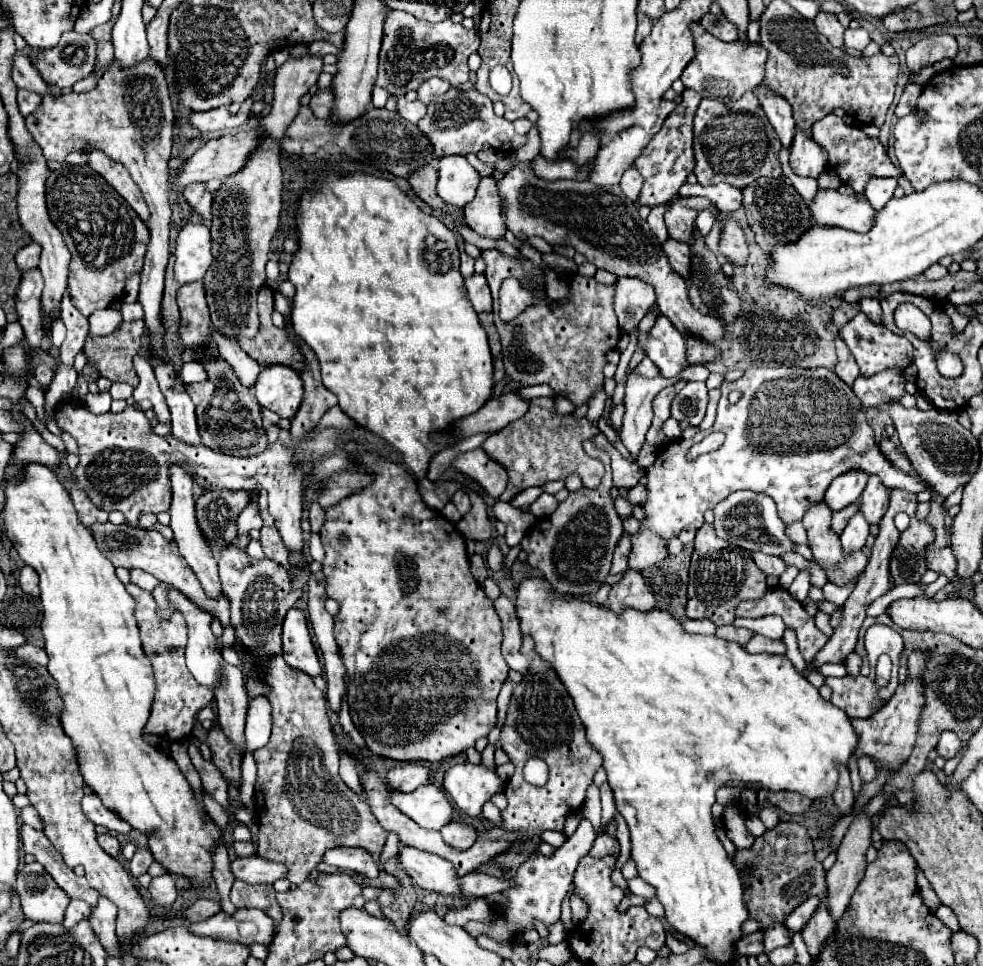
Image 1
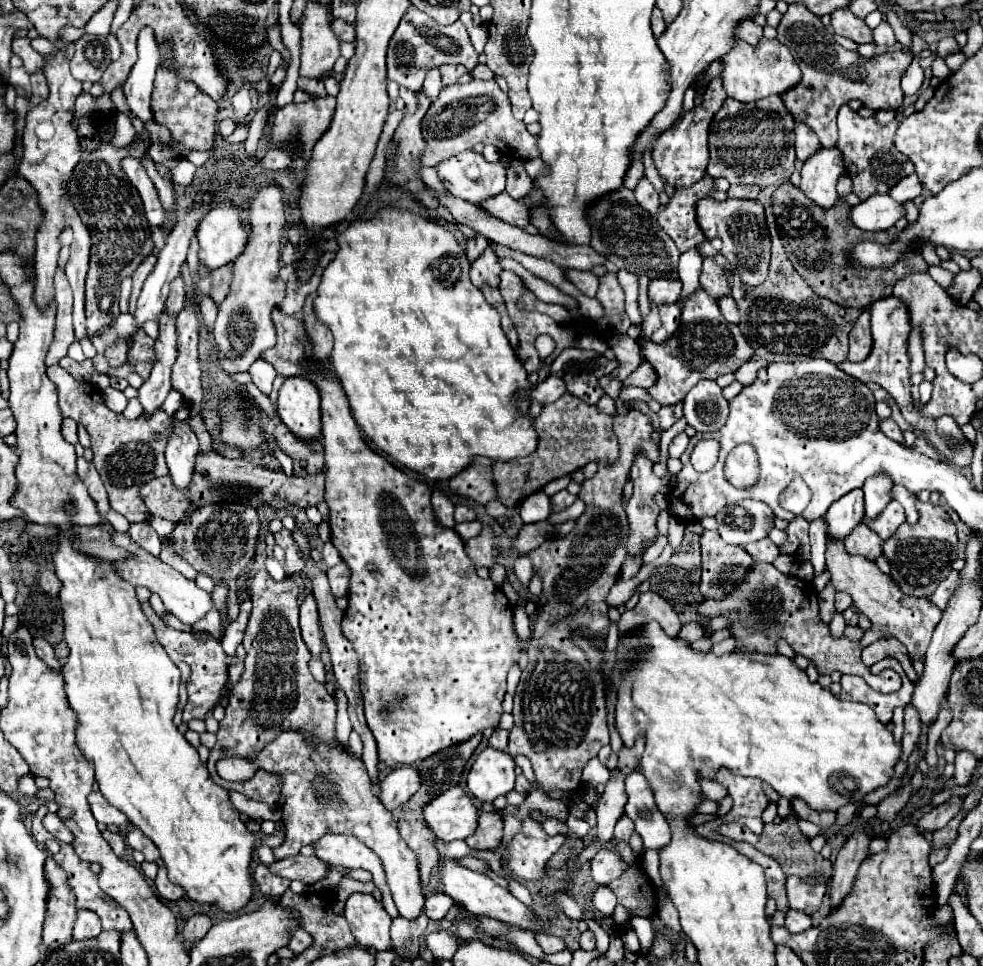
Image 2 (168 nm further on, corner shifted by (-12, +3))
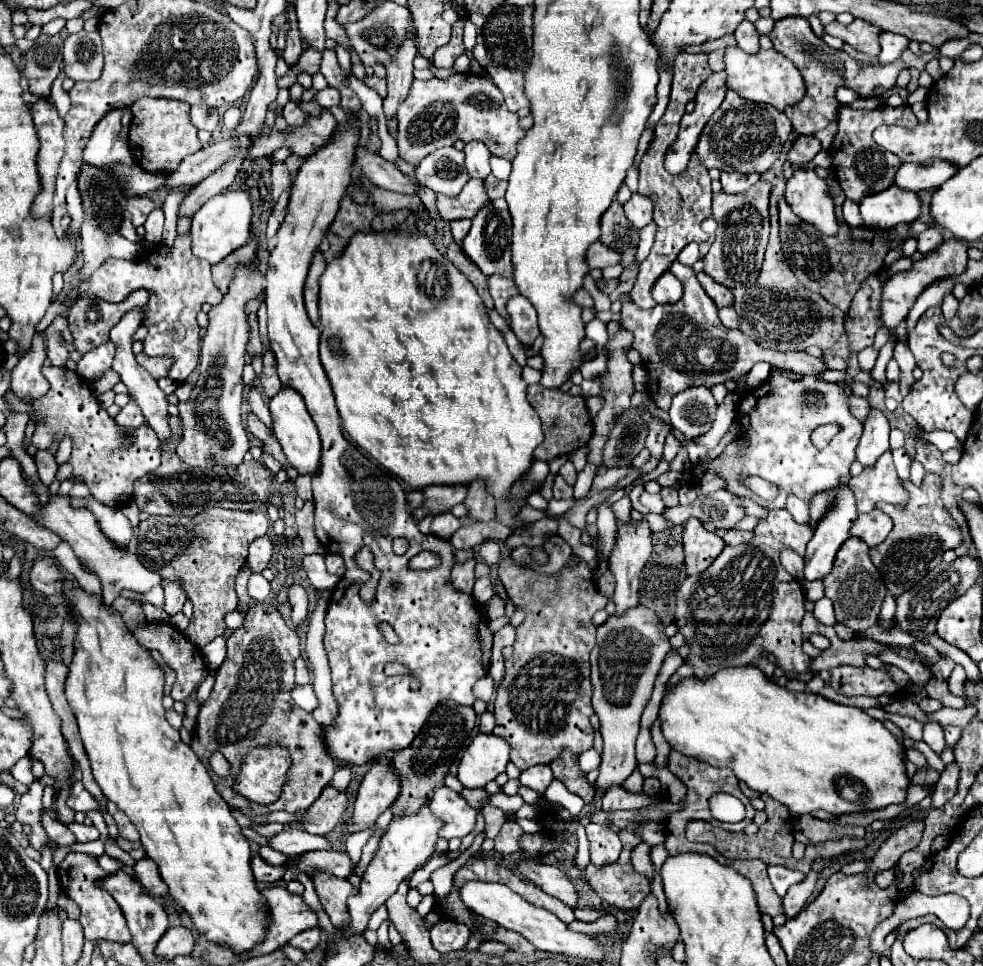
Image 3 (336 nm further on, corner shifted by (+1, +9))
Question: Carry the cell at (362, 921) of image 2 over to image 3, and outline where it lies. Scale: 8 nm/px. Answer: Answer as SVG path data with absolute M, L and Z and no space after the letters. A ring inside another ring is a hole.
M313 872L313 884L315 892L323 904L323 910L329 914L331 924L335 928L343 928L349 922L349 914L345 908L345 902L353 892L357 894L357 888L353 888L345 878L337 878L329 872Z

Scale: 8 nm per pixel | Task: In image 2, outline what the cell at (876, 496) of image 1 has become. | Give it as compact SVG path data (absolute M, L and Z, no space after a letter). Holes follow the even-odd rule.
M892 500L876 520L868 522L868 526L870 526L882 540L888 540L902 522L904 522L904 508L902 508L896 500Z

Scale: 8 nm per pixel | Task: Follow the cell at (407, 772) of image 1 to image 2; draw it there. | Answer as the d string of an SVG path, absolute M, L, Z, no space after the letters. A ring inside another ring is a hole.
M394 768L380 784L380 800L388 810L396 810L410 800L418 786L422 786L422 778L416 768Z

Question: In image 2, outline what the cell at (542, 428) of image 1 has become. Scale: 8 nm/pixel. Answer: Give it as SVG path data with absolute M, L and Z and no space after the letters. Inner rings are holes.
M568 392L562 394L562 398L558 398L556 402L546 404L540 416L534 420L534 430L538 432L538 448L530 456L514 458L510 462L496 460L492 464L494 482L498 486L498 500L512 508L550 480L568 476L588 462L616 462L620 448L618 440L614 438L612 424L612 416L598 412L596 406L590 406Z

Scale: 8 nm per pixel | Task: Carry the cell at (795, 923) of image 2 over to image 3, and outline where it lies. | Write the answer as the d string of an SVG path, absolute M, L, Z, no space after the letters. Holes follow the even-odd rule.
M809 872L807 878L805 878L801 884L795 884L795 886L789 888L789 892L787 892L785 898L783 898L785 916L793 918L793 916L797 916L797 914L805 908L805 904L809 902L809 896L811 896L813 890L815 890L817 878L819 878L817 872Z

